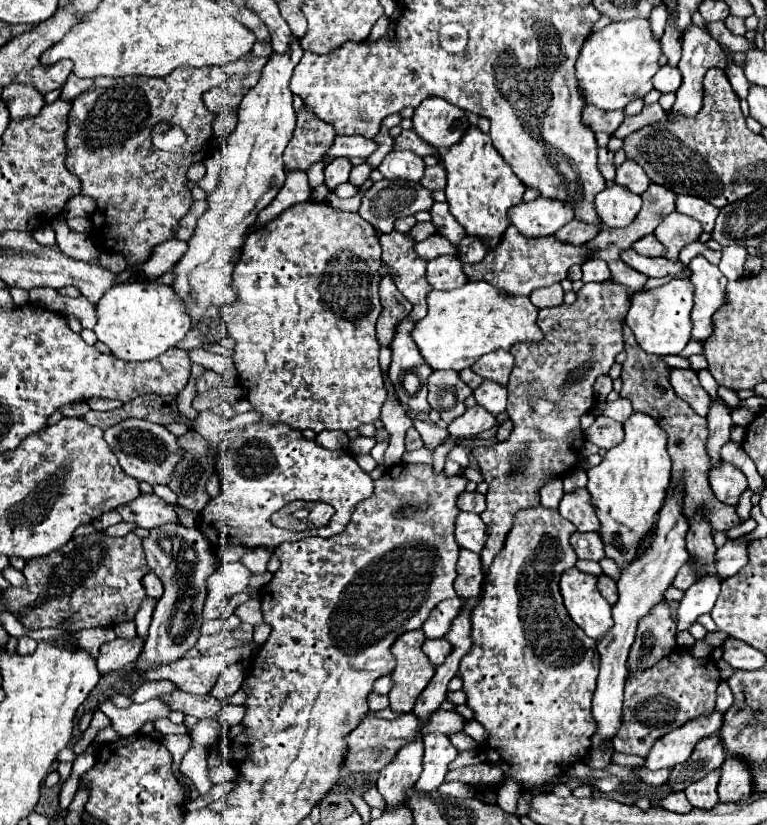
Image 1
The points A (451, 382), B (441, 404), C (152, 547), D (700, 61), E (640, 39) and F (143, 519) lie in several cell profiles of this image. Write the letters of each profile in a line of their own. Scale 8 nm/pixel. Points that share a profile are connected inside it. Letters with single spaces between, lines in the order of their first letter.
A B
C
D
E
F

